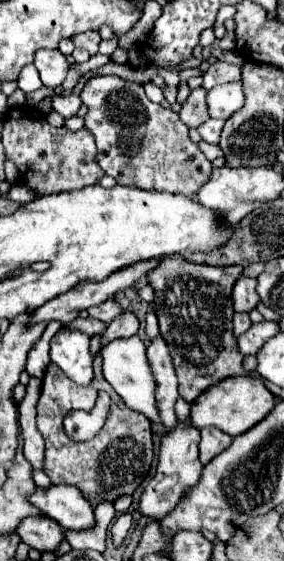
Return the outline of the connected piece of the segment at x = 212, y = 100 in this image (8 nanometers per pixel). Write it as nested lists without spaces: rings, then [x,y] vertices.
[[[240,82],[236,84],[222,84],[208,92],[206,98],[208,104],[208,116],[228,120],[236,110],[244,104],[244,92],[240,88]]]

